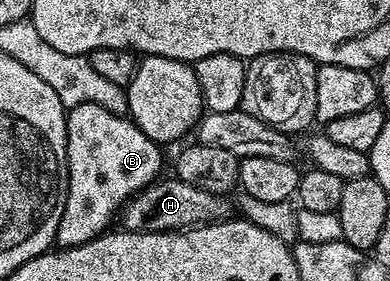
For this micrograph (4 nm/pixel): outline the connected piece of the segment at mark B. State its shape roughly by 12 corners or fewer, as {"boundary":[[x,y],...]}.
{"boundary":[[76,102],[59,247],[111,229],[163,173],[126,114]]}

